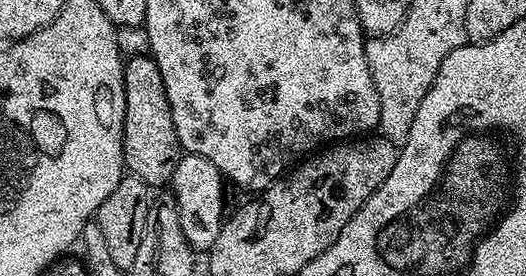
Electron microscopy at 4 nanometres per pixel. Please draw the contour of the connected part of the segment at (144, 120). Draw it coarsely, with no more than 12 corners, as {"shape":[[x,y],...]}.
{"shape":[[155,58],[123,62],[123,163],[166,186],[181,156]]}

